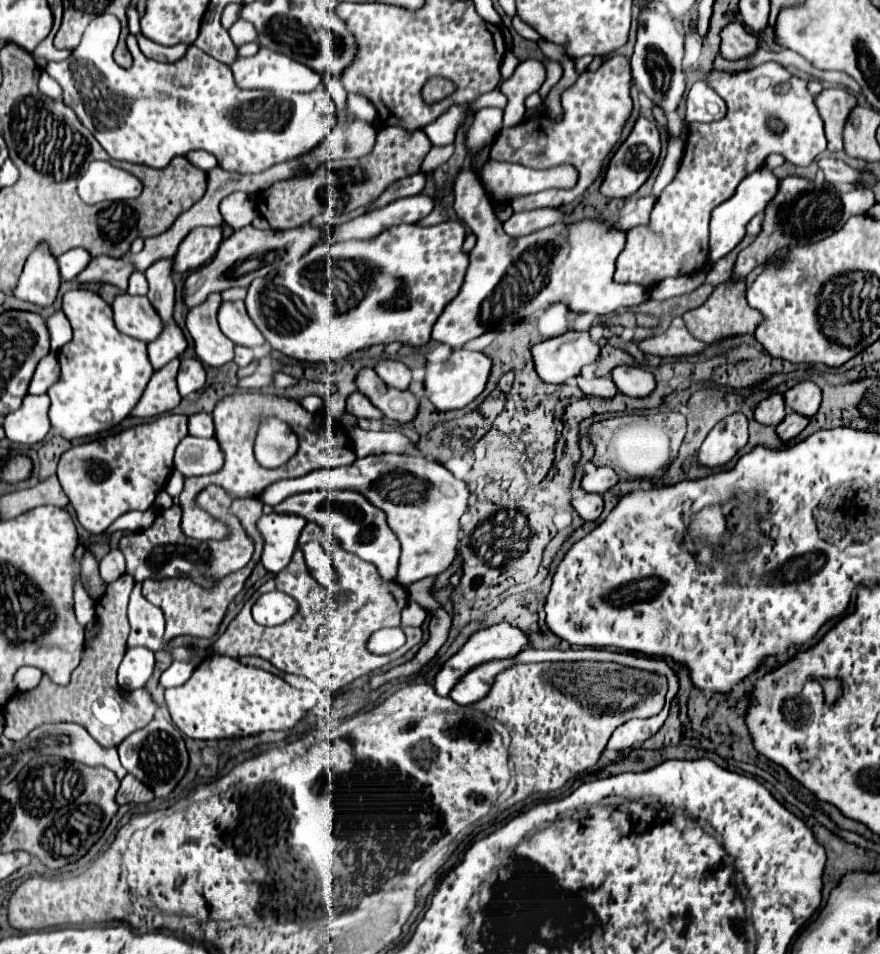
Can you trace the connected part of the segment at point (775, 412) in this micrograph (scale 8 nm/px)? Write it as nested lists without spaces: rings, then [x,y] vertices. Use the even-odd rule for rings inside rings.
[[[771,395],[769,399],[761,401],[755,409],[755,421],[759,425],[773,425],[777,427],[785,419],[785,401],[783,395]]]

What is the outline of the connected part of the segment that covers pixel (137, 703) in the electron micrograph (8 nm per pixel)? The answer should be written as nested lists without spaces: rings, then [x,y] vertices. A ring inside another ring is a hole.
[[[125,573],[117,581],[113,581],[103,593],[103,597],[97,601],[95,615],[103,623],[103,631],[91,645],[85,645],[81,665],[73,673],[73,679],[67,687],[59,687],[51,683],[47,677],[43,677],[37,689],[27,693],[17,693],[5,705],[5,711],[3,711],[7,719],[7,725],[3,729],[5,737],[13,741],[21,741],[31,733],[31,729],[43,723],[69,721],[69,723],[79,723],[81,727],[85,727],[89,735],[95,741],[101,741],[101,747],[105,747],[105,737],[117,737],[117,745],[119,745],[125,737],[129,737],[137,729],[143,729],[153,719],[157,707],[151,701],[147,691],[139,691],[135,695],[123,697],[123,693],[115,689],[117,669],[121,665],[121,657],[125,655],[125,643],[129,635],[127,607],[131,589],[133,589],[133,577]],[[109,681],[113,681],[113,685],[109,685]],[[117,723],[119,723],[119,731],[103,731],[105,725],[117,725]]]

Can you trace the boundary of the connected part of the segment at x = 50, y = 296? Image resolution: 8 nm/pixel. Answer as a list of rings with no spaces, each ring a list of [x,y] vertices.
[[[43,243],[29,255],[17,285],[11,289],[11,295],[39,307],[51,307],[57,299],[59,283],[57,259]]]

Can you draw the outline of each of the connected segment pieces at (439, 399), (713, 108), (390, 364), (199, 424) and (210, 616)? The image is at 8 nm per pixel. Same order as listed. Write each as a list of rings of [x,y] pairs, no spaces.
[[[465,347],[453,349],[447,361],[443,363],[427,363],[427,377],[425,377],[425,391],[429,393],[431,403],[439,411],[449,409],[463,409],[471,401],[475,401],[487,387],[489,375],[493,369],[493,359],[481,351],[469,351]]]
[[[699,81],[691,87],[687,95],[687,121],[711,123],[721,119],[721,115],[725,113],[727,113],[725,101],[705,81]]]
[[[385,359],[375,367],[375,373],[385,381],[385,385],[395,387],[399,391],[407,391],[409,383],[411,383],[411,371],[399,363],[399,361],[391,361]]]
[[[197,413],[189,417],[189,435],[193,437],[211,437],[213,435],[213,417],[207,413]]]
[[[255,555],[249,565],[239,569],[237,573],[227,575],[221,579],[215,587],[217,589],[201,589],[199,585],[187,581],[187,579],[167,579],[167,581],[145,581],[143,583],[143,597],[159,607],[165,615],[165,641],[171,641],[177,635],[191,635],[191,637],[213,637],[219,629],[219,623],[225,617],[225,611],[233,597],[245,587],[245,581],[253,573],[255,565],[261,561],[261,555]]]

